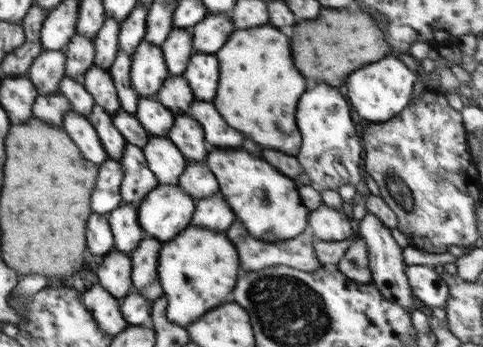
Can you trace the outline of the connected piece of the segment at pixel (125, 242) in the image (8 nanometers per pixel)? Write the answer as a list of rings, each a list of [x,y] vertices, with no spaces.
[[[123,201],[118,209],[108,215],[115,237],[114,250],[131,254],[146,237],[138,211],[138,206]]]

